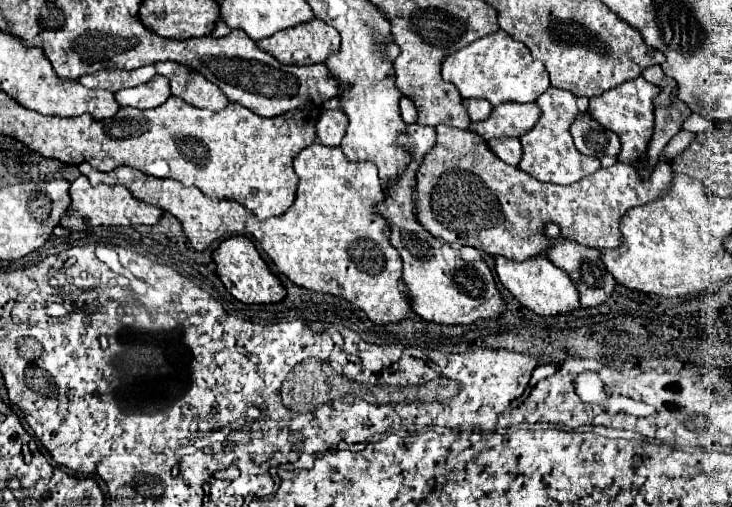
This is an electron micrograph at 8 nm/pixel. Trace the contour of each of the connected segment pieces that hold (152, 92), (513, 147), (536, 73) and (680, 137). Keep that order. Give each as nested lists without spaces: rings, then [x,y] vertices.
[[[163,76],[149,80],[147,84],[135,88],[123,88],[115,92],[115,100],[119,106],[133,106],[133,108],[153,108],[163,104],[169,98],[169,82]]]
[[[491,138],[489,148],[507,164],[517,166],[521,158],[521,146],[517,138]]]
[[[503,30],[491,36],[483,36],[467,48],[449,54],[443,60],[441,74],[445,82],[455,84],[463,100],[489,100],[493,106],[505,102],[535,102],[535,98],[539,98],[539,94],[549,88],[549,74],[545,66],[533,60],[529,48],[523,42],[509,38],[509,34]]]
[[[679,130],[671,140],[669,140],[669,144],[663,148],[663,156],[665,156],[665,160],[667,162],[671,162],[677,154],[681,154],[691,142],[693,142],[693,138],[695,138],[695,134],[691,134],[691,132],[685,132],[685,130]]]

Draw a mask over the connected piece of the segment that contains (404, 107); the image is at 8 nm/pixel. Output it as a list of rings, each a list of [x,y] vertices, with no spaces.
[[[405,96],[401,98],[401,118],[403,118],[405,124],[411,124],[411,122],[417,120],[417,110],[415,110],[413,102],[409,98],[405,98]]]

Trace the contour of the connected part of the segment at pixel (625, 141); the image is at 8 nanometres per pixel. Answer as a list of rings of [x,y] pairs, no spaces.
[[[643,76],[623,82],[621,86],[607,90],[603,96],[599,98],[589,98],[587,104],[587,112],[589,116],[599,122],[601,126],[613,130],[619,138],[621,138],[621,154],[617,160],[621,162],[631,162],[635,168],[643,168],[647,164],[645,160],[645,150],[647,144],[653,136],[653,100],[657,98],[657,94],[661,92],[659,86],[647,82]]]

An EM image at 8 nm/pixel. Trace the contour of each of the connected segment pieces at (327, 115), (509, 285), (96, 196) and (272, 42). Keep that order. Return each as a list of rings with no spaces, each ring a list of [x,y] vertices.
[[[323,110],[319,124],[317,124],[317,138],[319,142],[327,142],[327,146],[337,146],[343,138],[343,110]]]
[[[503,256],[495,258],[495,272],[501,280],[501,284],[529,310],[541,314],[541,316],[555,316],[561,312],[569,312],[579,308],[579,292],[573,286],[571,278],[559,270],[547,256],[535,256],[527,258],[523,262],[513,262]]]
[[[79,176],[75,182],[71,182],[69,196],[71,204],[67,208],[67,214],[63,214],[61,218],[61,226],[69,230],[83,230],[87,226],[129,226],[129,224],[155,226],[163,216],[161,208],[139,202],[125,186],[109,186],[109,184],[91,186],[85,176]]]
[[[311,18],[299,26],[291,26],[257,42],[259,48],[273,54],[283,64],[315,64],[323,62],[339,48],[339,34],[319,18]]]

